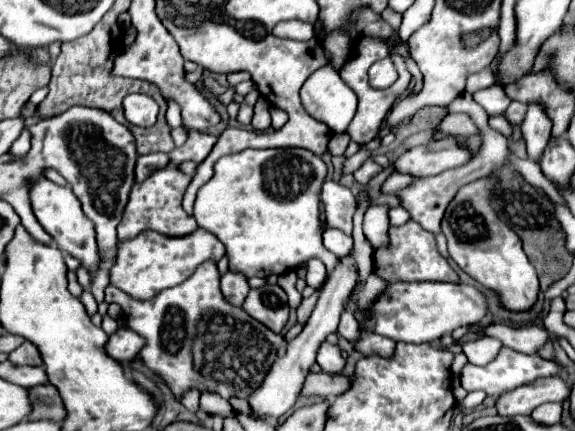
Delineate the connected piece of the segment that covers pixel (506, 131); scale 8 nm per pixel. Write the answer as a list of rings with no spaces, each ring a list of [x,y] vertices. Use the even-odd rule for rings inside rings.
[[[494,116],[494,118],[490,118],[490,126],[492,128],[496,128],[500,134],[504,134],[506,138],[510,138],[512,136],[512,132],[514,132],[514,128],[502,118],[502,116]]]

